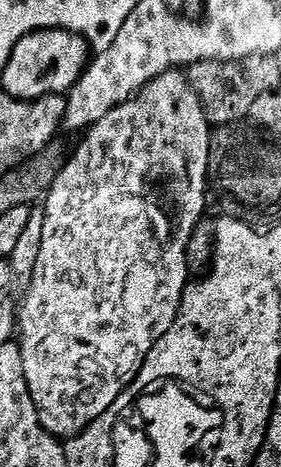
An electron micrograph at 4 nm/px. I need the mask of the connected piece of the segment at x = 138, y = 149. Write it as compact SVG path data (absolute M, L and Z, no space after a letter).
M171 69L166 71L160 77L156 77L145 87L142 91L138 92L133 99L127 103L121 103L116 109L112 109L112 113L108 113L108 117L100 120L95 127L89 128L85 132L82 144L78 147L78 152L71 154L67 158L64 169L60 173L60 177L56 177L56 181L50 186L50 190L44 199L44 206L46 209L46 216L44 217L44 241L40 241L40 257L36 257L36 269L34 276L30 282L29 287L25 288L24 295L26 300L20 303L17 308L17 328L16 328L16 342L22 347L24 359L24 377L28 381L28 391L32 397L32 401L36 405L36 413L40 417L40 421L44 425L44 429L55 437L73 437L81 433L85 427L92 425L92 421L96 421L96 417L100 417L107 411L112 404L120 397L120 393L124 389L128 389L128 385L138 375L138 370L144 365L144 361L148 357L148 353L156 345L156 341L160 341L160 337L164 337L164 333L168 333L168 329L172 329L172 325L176 321L176 317L180 313L180 305L182 298L188 286L188 280L191 278L190 267L186 264L186 250L190 247L190 238L194 235L194 230L198 227L198 222L202 219L202 214L206 211L206 187L208 191L208 176L210 173L210 133L212 125L206 120L206 114L202 111L200 105L200 97L196 97L196 93L190 87L189 78L181 70Z

